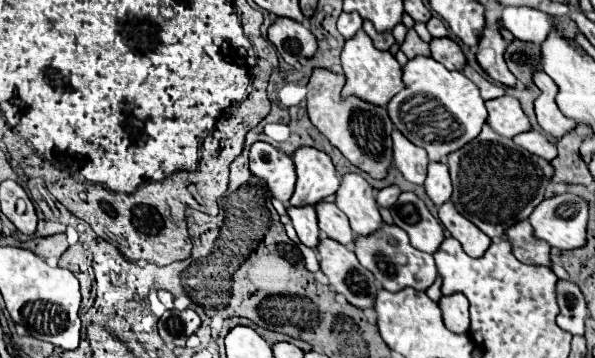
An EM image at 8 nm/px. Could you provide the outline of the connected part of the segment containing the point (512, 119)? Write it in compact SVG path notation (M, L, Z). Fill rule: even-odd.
M500 96L494 100L486 100L486 108L488 108L488 120L486 124L498 132L500 136L512 138L520 132L530 130L530 122L526 118L526 114L520 108L520 102L514 96Z

